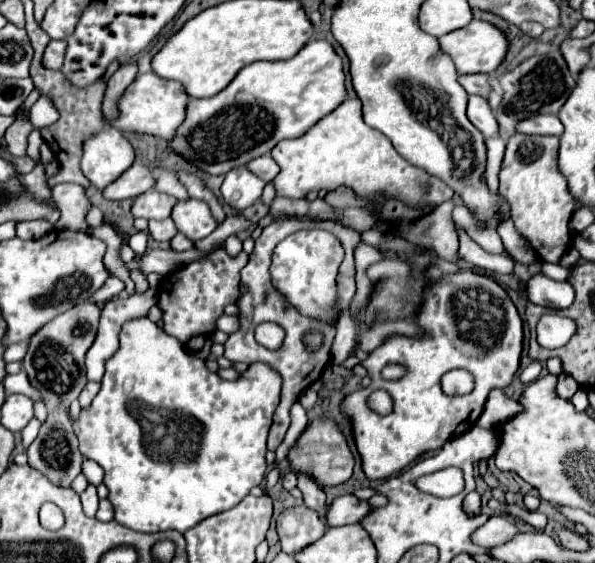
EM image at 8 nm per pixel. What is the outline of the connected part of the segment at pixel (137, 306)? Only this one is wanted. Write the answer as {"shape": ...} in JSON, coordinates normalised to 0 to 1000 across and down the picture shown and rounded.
{"shape":[[[247,512],[240,522],[227,519],[213,529],[187,529],[170,551],[166,586],[156,615],[146,622],[146,675],[166,679],[176,664],[176,643],[200,622],[200,590],[210,572],[240,565],[264,540],[264,515]]]}

